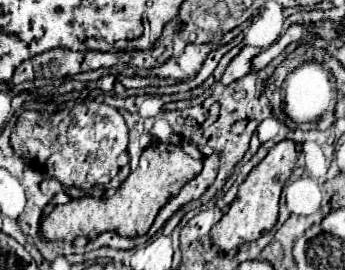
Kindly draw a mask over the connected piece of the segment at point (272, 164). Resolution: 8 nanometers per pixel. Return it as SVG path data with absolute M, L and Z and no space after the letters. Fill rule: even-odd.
M282 140L268 152L268 156L256 168L252 168L248 178L240 184L236 200L230 204L228 212L222 216L222 220L218 224L214 224L214 228L210 232L212 242L216 246L220 246L222 250L232 250L232 248L252 242L272 230L272 226L278 220L280 192L292 174L296 158L298 158L296 144L292 140Z

